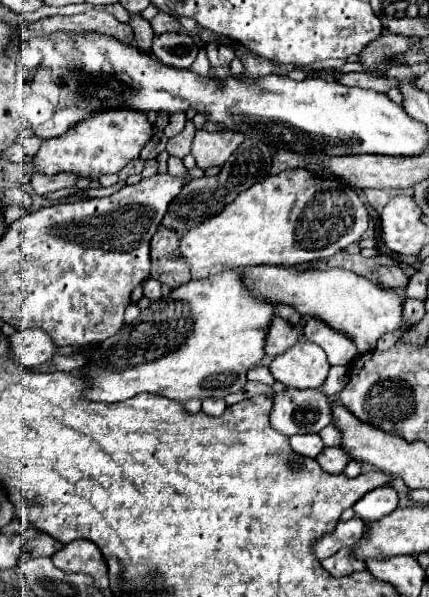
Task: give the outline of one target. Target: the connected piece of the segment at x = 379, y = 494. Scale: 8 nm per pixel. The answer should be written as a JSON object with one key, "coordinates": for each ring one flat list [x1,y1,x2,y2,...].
{"coordinates":[[391,485,387,487,379,487,369,491,365,497,361,497,355,505,353,510,355,516,363,521,375,521,387,513,391,513,397,507,397,493]]}

